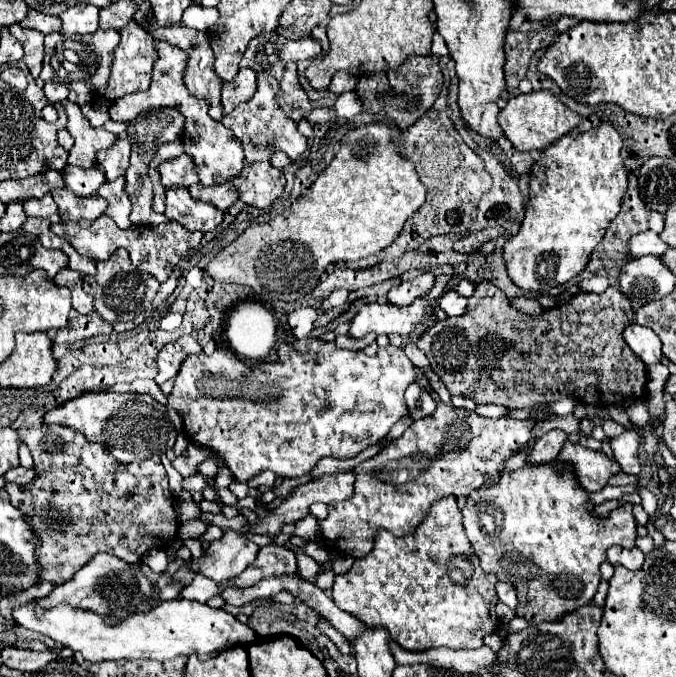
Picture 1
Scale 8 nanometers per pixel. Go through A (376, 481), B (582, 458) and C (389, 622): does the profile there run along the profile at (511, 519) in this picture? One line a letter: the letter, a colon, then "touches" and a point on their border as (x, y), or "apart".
A: touches (476, 489)
B: touches (575, 474)
C: touches (473, 549)

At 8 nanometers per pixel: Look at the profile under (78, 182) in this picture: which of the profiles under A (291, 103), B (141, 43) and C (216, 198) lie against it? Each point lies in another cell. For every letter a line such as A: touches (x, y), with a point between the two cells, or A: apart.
A: apart
B: apart
C: apart

